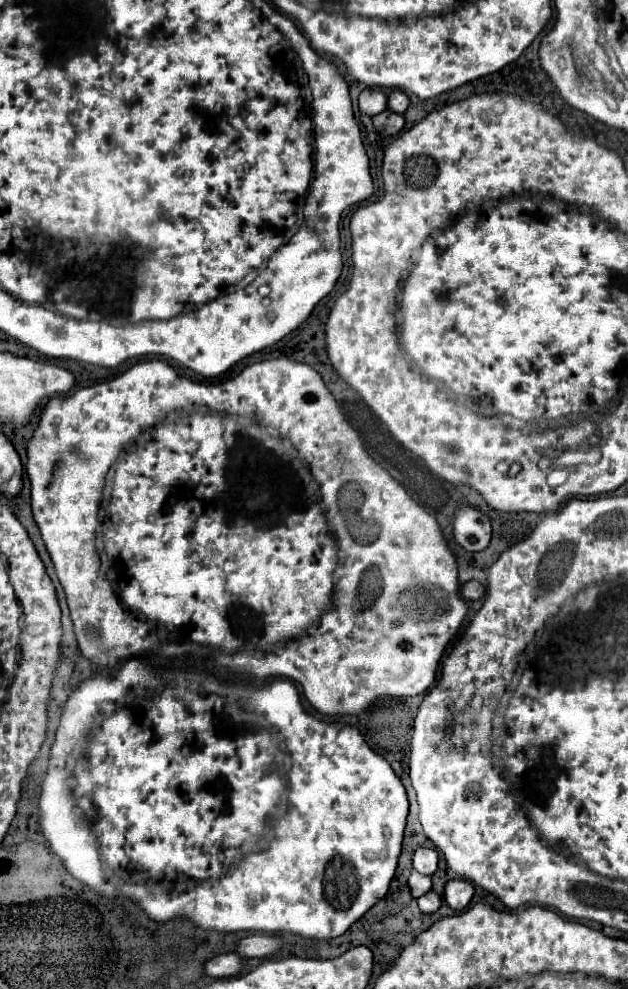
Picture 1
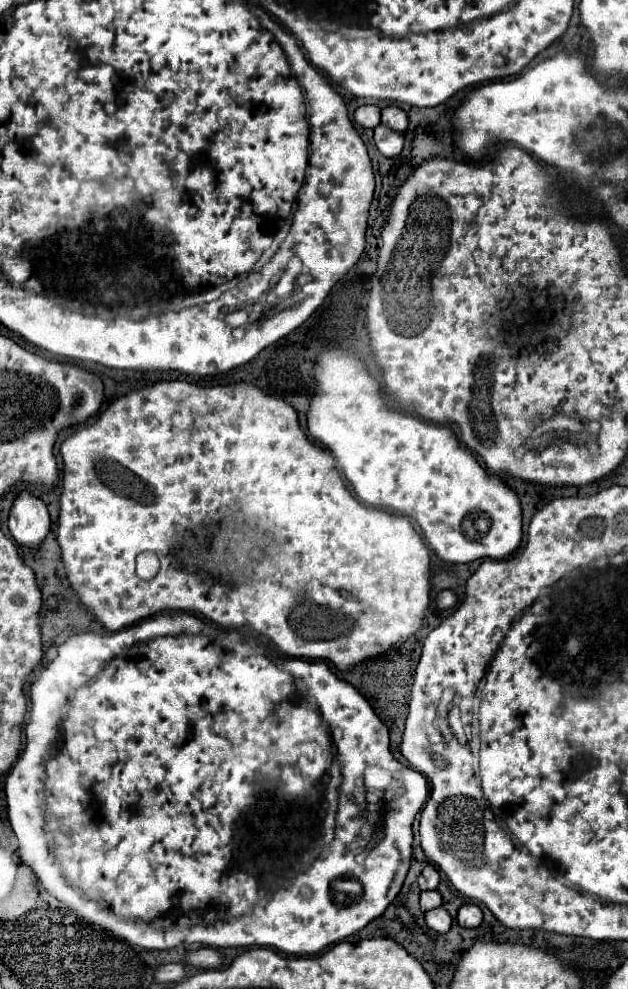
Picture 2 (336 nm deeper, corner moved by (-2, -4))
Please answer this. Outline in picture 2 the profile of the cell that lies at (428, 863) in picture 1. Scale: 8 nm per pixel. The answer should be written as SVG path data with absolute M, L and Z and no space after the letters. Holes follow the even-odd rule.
M427 865L419 877L419 887L421 891L429 891L429 889L437 889L439 885L439 871L433 865Z

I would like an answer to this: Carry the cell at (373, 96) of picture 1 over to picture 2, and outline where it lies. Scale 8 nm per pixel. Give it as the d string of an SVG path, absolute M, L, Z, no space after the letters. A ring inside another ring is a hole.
M363 105L355 111L353 119L363 129L375 129L381 123L381 109L377 105Z

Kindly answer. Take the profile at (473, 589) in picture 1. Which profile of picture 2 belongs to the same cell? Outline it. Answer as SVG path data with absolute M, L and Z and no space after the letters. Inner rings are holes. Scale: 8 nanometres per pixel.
M439 591L437 599L435 599L435 607L437 609L451 609L457 605L457 595L453 591Z

